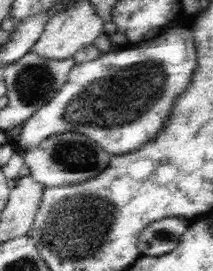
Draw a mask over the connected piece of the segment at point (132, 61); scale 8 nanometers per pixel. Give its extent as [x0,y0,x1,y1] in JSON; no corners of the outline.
[16,25,197,156]

